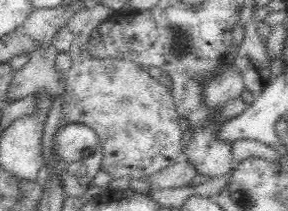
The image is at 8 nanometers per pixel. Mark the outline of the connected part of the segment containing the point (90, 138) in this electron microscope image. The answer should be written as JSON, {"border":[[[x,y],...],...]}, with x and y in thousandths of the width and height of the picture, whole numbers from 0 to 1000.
{"border":[[[229,583],[205,602],[184,645],[181,716],[198,749],[236,777],[271,758],[288,768],[295,801],[278,829],[278,872],[292,886],[309,886],[306,858],[316,858],[330,825],[347,810],[344,796],[351,791],[358,754],[354,697],[340,640],[326,626],[326,616],[319,616],[319,607],[295,588]]]}

